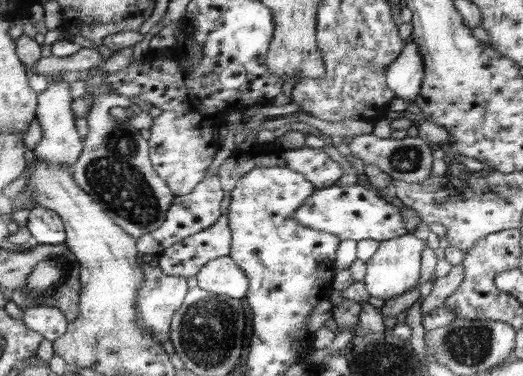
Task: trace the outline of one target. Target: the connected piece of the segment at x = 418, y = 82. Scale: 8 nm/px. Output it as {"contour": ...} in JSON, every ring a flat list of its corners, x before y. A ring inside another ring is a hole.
{"contour":[[409,36,403,52,387,67,387,84,398,99,417,99,424,82,425,62,418,44]]}

